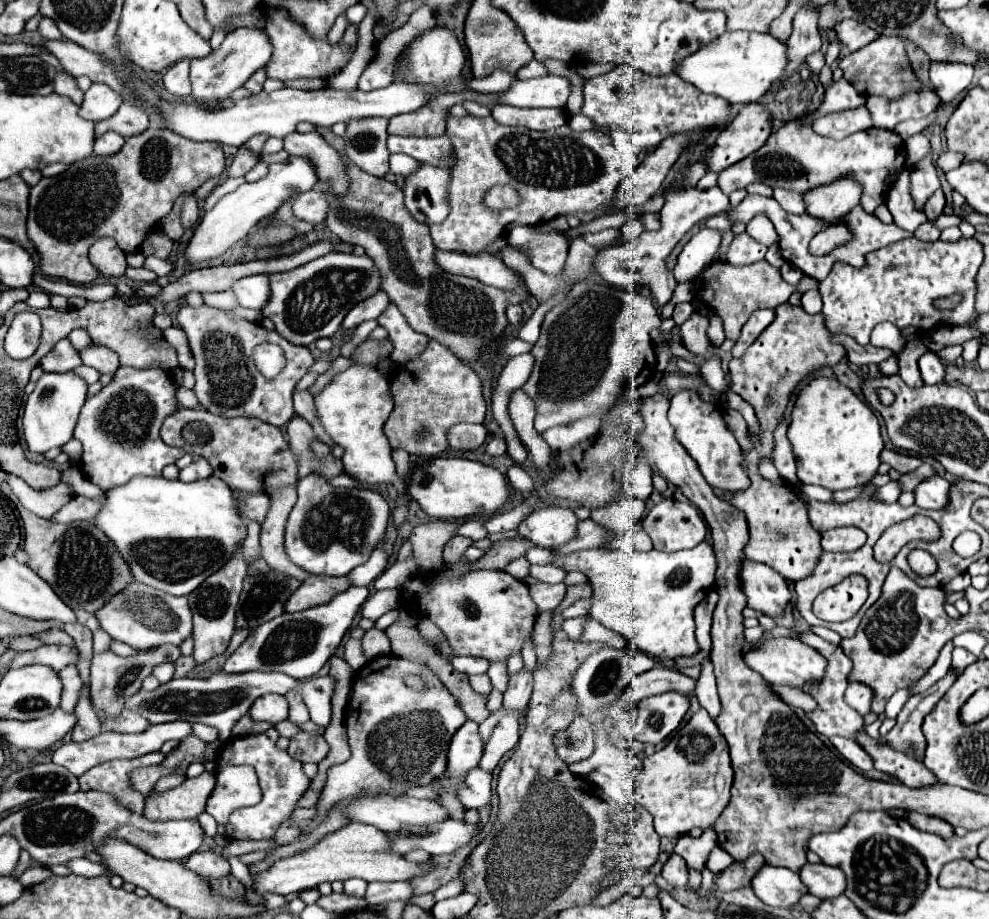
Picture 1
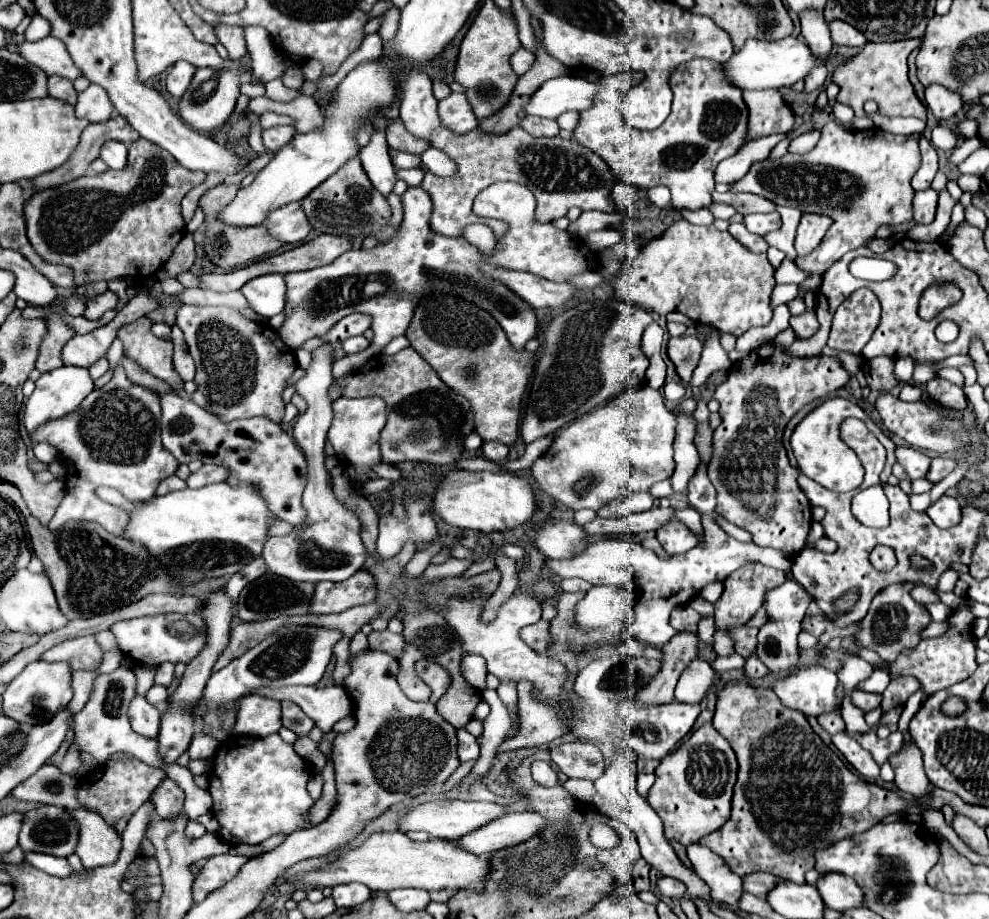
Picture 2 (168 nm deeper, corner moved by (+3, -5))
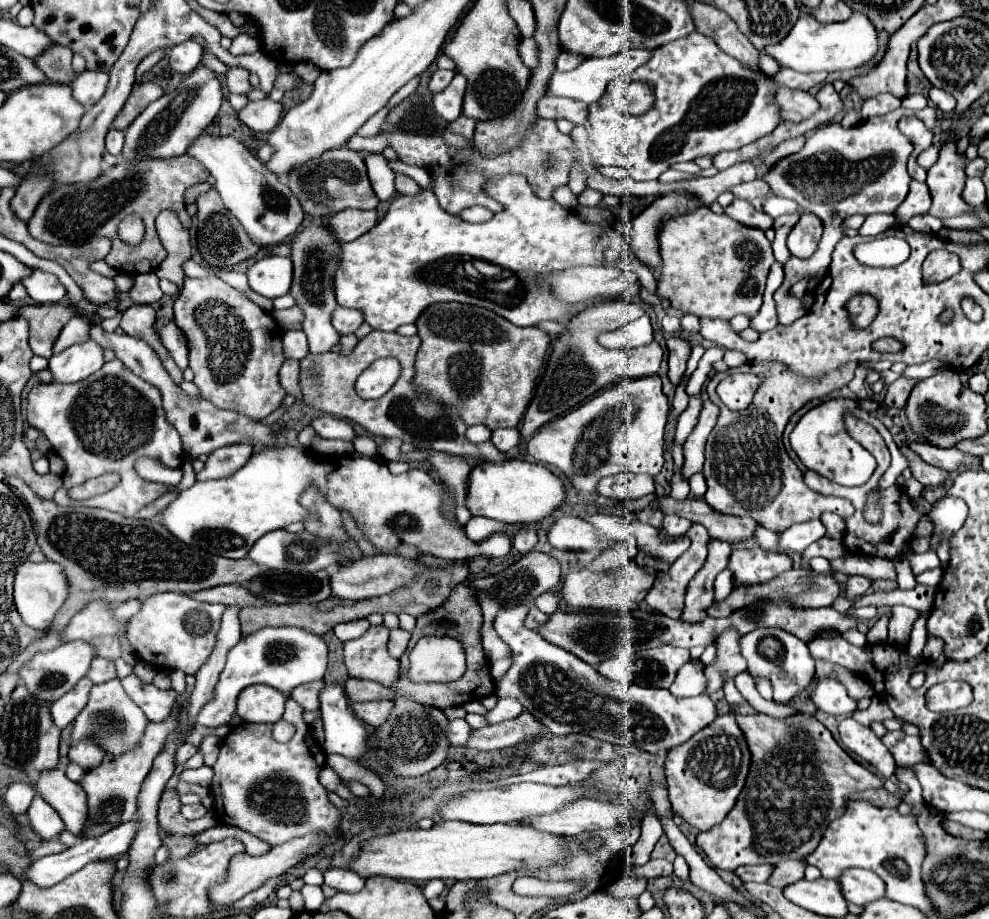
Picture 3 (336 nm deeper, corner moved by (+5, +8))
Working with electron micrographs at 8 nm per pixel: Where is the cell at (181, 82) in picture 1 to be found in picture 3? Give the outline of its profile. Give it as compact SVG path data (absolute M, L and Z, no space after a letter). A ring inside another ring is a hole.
M185 40L177 46L173 46L171 56L169 56L171 68L181 74L193 72L201 64L201 58L203 58L203 48L193 40Z

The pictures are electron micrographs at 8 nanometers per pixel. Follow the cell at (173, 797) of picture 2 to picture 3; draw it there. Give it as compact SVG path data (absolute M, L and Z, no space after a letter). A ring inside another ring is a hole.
M167 790L163 792L161 800L159 800L159 814L157 814L157 820L159 820L159 830L165 832L165 830L173 830L175 834L197 834L197 832L203 832L207 828L211 828L218 824L216 817L212 811L198 820L185 820L179 812L181 808L181 802L179 802L179 794L175 790Z

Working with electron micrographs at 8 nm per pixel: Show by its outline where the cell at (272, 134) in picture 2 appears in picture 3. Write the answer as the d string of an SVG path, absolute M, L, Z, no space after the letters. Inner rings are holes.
M263 98L263 100L249 100L245 108L241 108L239 118L243 124L247 124L251 130L255 132L271 132L277 122L281 120L283 114L283 106L279 102L273 102L271 98Z

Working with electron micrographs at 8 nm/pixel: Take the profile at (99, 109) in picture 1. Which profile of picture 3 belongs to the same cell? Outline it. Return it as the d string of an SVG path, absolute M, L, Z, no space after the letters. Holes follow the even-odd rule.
M81 72L71 88L73 88L73 96L77 102L81 102L85 108L91 108L103 94L107 88L107 74L105 72Z

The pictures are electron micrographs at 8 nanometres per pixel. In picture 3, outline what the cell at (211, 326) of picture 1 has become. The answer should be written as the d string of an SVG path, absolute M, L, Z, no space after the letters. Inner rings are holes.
M215 276L185 278L183 292L175 300L175 324L189 340L189 368L195 372L193 382L199 386L205 400L209 400L217 408L241 412L253 420L263 420L279 408L281 400L285 398L285 390L281 388L277 378L279 368L285 362L281 344L283 330L277 326L271 314L261 310L239 290Z

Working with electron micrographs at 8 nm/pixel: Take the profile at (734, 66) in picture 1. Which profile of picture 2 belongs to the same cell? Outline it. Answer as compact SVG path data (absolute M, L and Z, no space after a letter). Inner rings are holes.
M795 35L793 37L785 37L785 39L779 39L779 41L763 41L763 39L747 39L747 43L741 47L741 49L737 49L733 55L731 55L731 59L729 61L725 61L725 63L721 63L721 71L723 71L723 79L727 79L727 83L731 83L731 85L735 85L735 87L739 87L741 91L759 91L759 89L783 89L783 87L791 87L793 83L797 83L799 79L805 79L805 75L815 67L815 65L819 65L819 63L825 63L825 59L823 61L817 61L815 57L813 57L813 53L811 53L811 49L807 47L807 43L805 41L799 41Z

